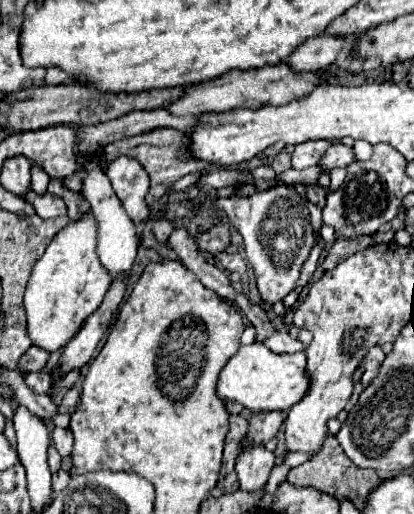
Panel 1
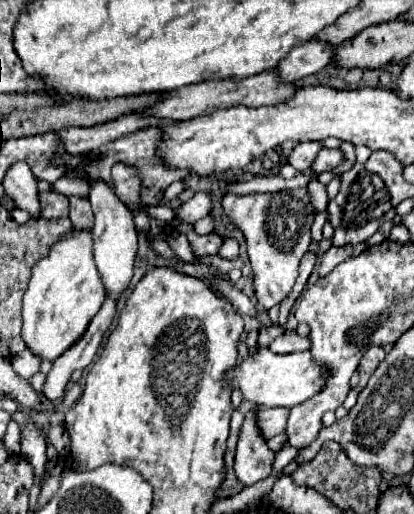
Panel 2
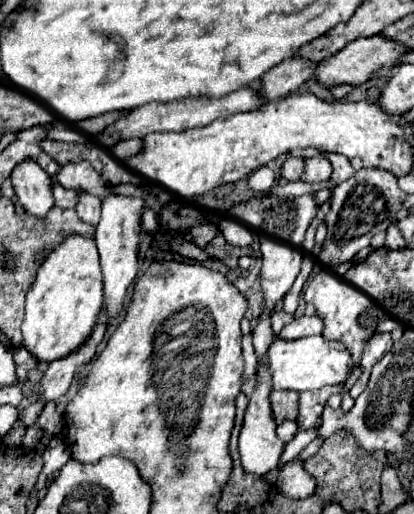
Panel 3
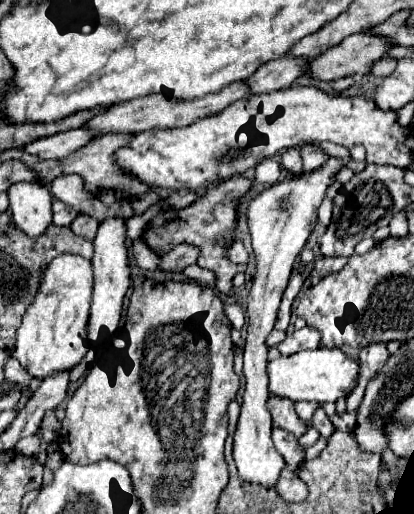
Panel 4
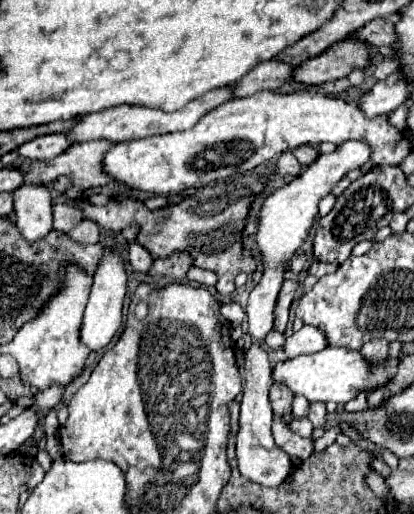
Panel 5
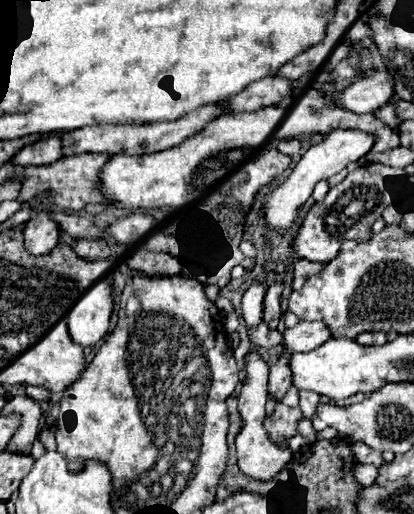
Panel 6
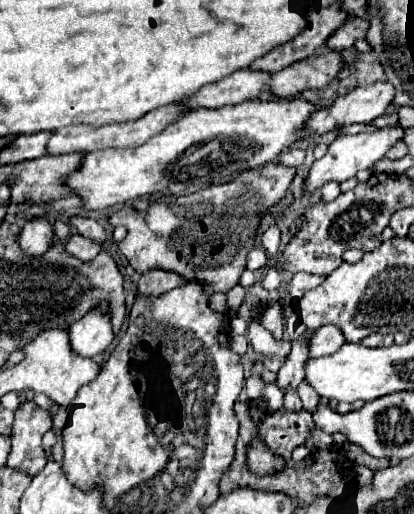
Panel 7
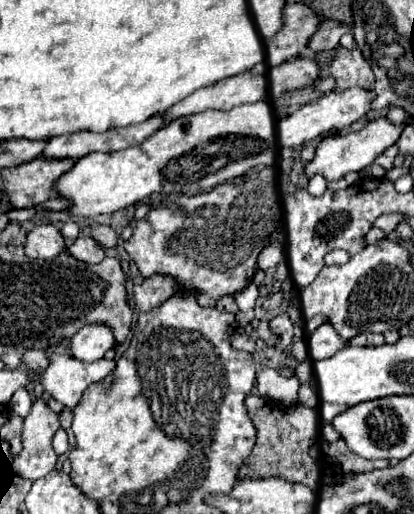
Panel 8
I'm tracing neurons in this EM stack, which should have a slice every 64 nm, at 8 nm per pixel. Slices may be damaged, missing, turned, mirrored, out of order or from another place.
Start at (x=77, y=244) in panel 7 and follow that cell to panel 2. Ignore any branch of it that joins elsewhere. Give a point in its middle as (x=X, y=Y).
(x=80, y=209)

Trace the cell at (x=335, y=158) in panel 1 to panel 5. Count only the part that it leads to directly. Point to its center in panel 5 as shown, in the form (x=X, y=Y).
(x=305, y=155)

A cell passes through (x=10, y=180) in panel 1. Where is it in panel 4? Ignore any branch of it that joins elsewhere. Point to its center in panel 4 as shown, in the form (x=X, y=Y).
(x=31, y=204)

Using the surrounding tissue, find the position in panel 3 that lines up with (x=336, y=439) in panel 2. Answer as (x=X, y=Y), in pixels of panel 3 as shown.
(x=342, y=429)

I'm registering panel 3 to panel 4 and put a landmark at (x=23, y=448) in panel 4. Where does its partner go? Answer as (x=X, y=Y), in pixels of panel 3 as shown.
(x=26, y=443)

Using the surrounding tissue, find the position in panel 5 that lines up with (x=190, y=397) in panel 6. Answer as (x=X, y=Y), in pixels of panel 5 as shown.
(x=196, y=403)

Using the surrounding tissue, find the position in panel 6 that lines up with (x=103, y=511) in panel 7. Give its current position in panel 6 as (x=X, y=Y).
(x=98, y=506)

